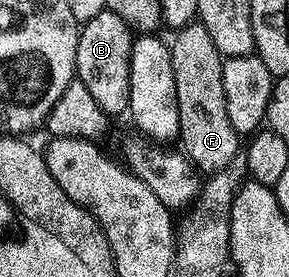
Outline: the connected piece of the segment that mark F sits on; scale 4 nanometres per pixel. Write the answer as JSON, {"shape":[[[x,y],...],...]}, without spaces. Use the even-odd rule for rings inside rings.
{"shape":[[[200,22],[185,25],[171,40],[169,53],[175,70],[175,98],[179,102],[180,151],[201,174],[225,170],[239,149],[239,137],[227,118],[227,98],[223,94],[223,57],[211,42],[211,34]]]}

